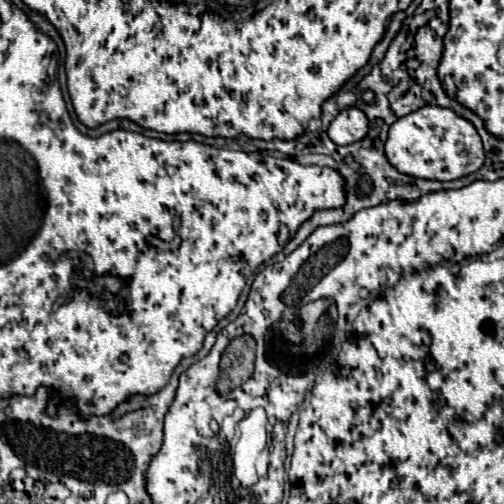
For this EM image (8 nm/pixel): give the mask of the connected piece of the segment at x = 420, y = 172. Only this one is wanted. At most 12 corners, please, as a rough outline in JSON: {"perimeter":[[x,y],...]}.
{"perimeter":[[426,105],[388,133],[406,175],[454,181],[484,163],[474,125]]}

